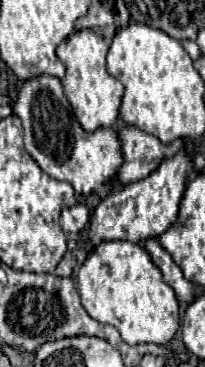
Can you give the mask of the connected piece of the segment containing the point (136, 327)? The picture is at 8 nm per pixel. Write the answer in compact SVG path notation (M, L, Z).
M108 240L88 252L76 276L78 292L86 312L118 328L126 344L168 344L180 322L180 308L174 290L162 280L160 270L150 260L144 246L128 240Z

